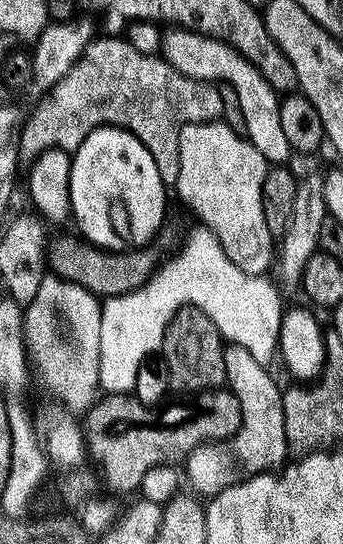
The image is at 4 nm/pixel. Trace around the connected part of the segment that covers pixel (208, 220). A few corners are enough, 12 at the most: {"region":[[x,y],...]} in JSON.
{"region":[[219,120],[182,127],[174,192],[251,277],[274,265],[270,165]]}

